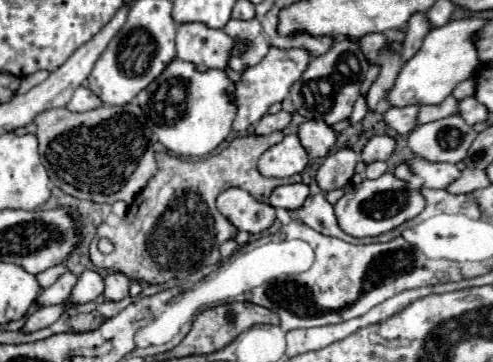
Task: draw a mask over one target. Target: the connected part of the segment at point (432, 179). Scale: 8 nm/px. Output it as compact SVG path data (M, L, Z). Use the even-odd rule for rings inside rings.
M421 156L407 160L411 172L423 180L423 188L447 188L453 180L459 178L459 168L449 162L429 162Z

